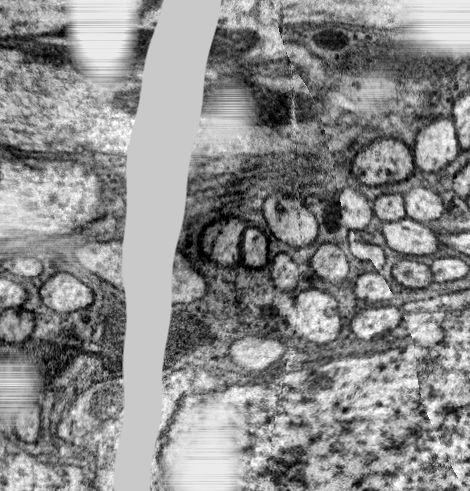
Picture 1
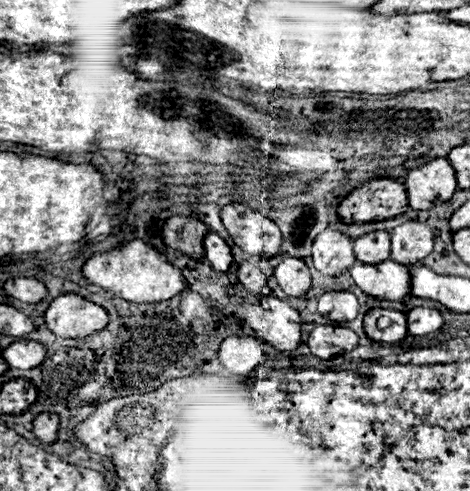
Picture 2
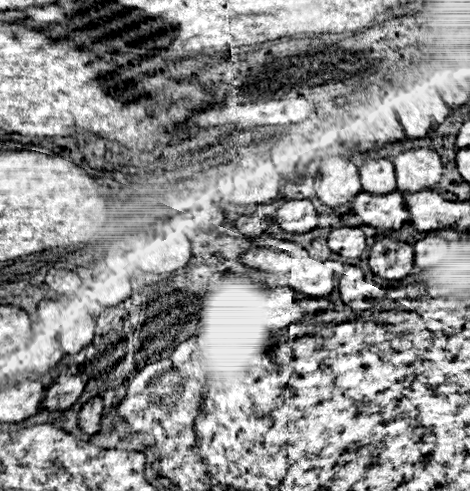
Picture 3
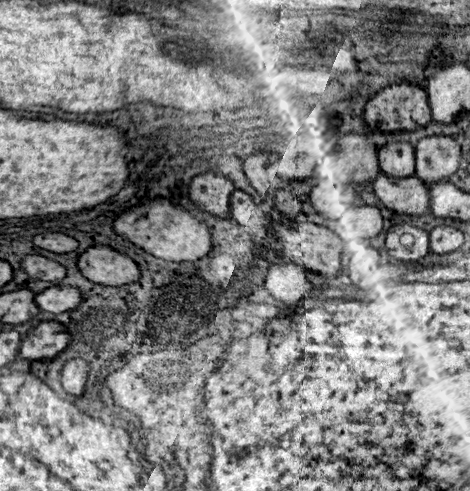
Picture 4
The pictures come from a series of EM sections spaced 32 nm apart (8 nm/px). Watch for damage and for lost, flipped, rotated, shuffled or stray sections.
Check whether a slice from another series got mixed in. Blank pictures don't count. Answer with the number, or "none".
none

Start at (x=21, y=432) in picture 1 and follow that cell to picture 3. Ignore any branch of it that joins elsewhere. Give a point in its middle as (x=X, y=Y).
(x=92, y=416)

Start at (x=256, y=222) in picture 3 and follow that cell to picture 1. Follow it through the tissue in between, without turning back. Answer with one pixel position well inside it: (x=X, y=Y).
(x=287, y=274)

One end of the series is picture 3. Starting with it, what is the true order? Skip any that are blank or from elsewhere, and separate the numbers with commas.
3, 4, 2, 1

